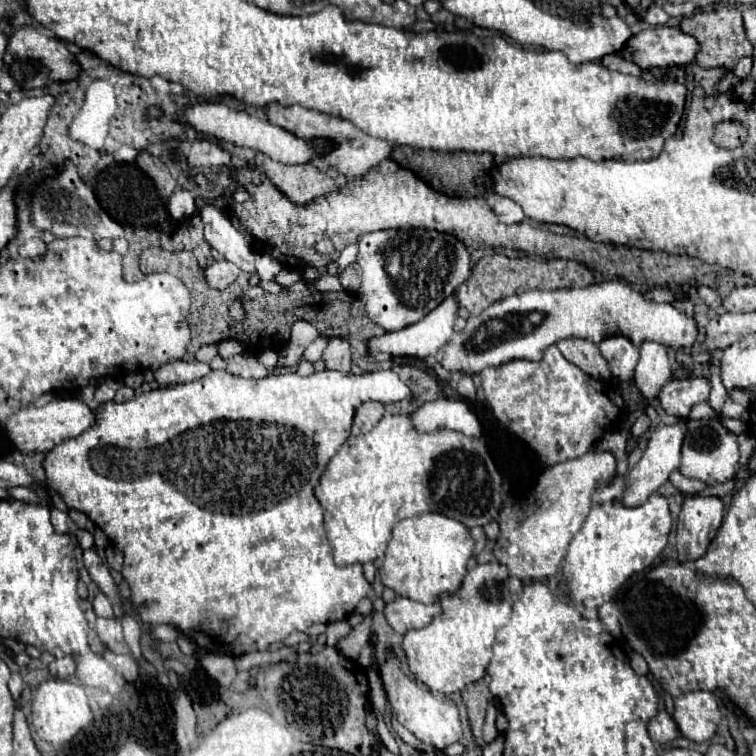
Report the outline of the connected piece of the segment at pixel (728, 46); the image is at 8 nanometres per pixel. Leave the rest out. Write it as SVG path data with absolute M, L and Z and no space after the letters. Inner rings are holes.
M723 6L723 8L717 8L717 10L709 10L709 12L697 12L691 18L683 18L679 28L681 28L681 32L693 36L701 44L699 56L705 58L703 60L705 68L733 70L735 60L741 60L743 56L753 54L753 44L745 38L743 18L741 18L741 12L735 6Z

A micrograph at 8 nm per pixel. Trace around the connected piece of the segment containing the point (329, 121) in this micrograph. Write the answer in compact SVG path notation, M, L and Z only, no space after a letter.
M269 102L265 106L265 114L271 124L285 128L299 138L329 138L331 142L335 142L337 148L333 152L329 152L327 156L323 156L323 160L329 162L331 166L335 166L345 178L357 178L357 176L367 174L373 166L377 166L381 160L389 158L389 154L391 154L389 142L361 132L355 124L351 124L347 120L341 120L341 118L335 118L329 114L321 114L317 110L307 110L297 104L295 106L281 106L277 102Z

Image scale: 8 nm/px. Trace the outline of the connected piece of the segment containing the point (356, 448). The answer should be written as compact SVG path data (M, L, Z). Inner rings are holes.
M385 414L371 432L363 436L349 436L339 452L329 460L319 486L315 488L315 498L325 512L325 530L335 564L349 566L383 558L393 526L403 518L423 512L451 516L467 528L485 526L487 522L495 520L499 516L501 498L499 490L491 482L493 476L487 470L487 462L491 462L491 458L481 440L461 436L459 432L447 428L435 432L417 432L411 418L405 414Z

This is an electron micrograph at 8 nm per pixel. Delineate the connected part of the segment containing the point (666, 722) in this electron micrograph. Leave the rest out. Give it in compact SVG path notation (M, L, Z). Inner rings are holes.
M661 710L655 718L649 720L647 724L647 732L651 736L651 740L655 740L657 744L665 744L665 742L671 742L679 736L677 732L677 726L675 726L675 720L671 718L671 714L667 714L665 710Z

